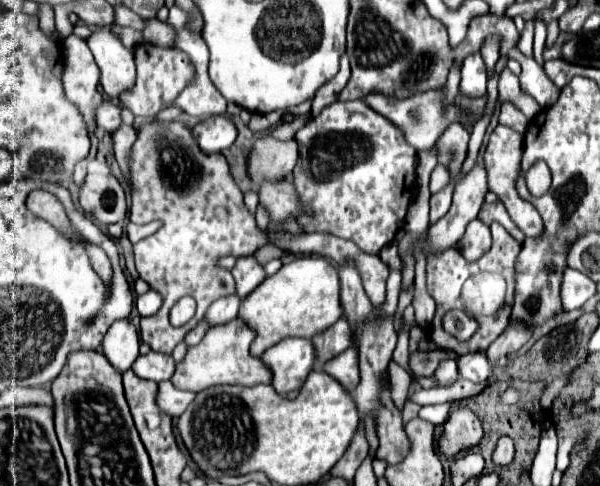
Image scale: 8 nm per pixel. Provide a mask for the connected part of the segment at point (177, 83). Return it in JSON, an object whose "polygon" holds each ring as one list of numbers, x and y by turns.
{"polygon":[[141,44,135,52,135,64,137,64,137,84,131,92,125,92,119,100,135,116,143,118,155,118,157,112,167,108,179,96,179,92,183,92,183,88,187,88,187,84,191,84,191,80,195,78,195,66,177,48,163,50,153,44]]}

